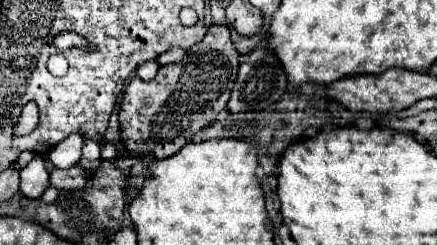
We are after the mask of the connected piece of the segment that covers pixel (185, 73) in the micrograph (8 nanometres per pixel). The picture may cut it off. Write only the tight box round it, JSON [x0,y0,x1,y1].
[118,25,238,159]

